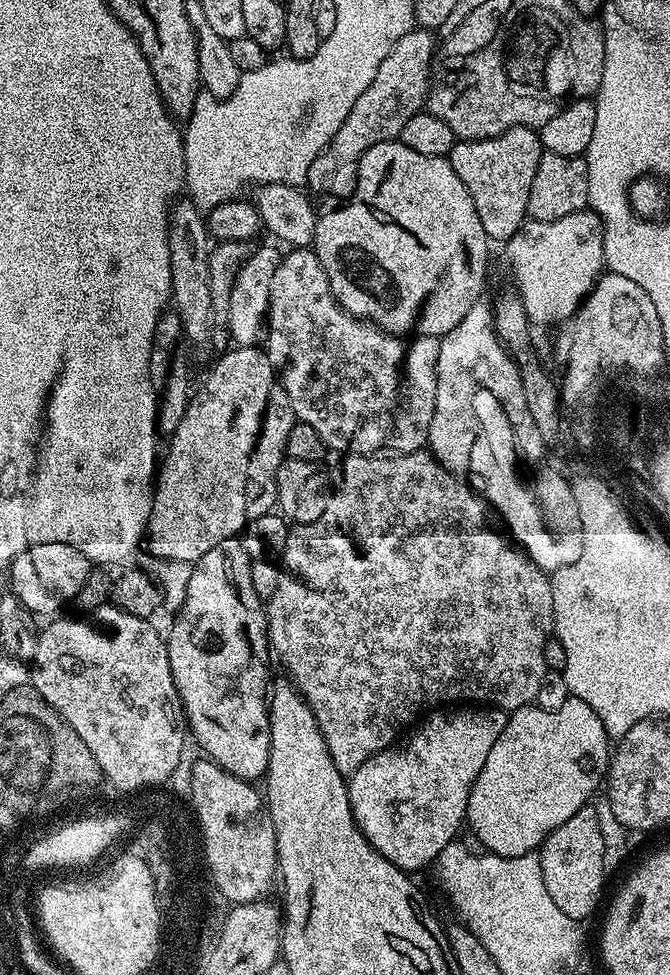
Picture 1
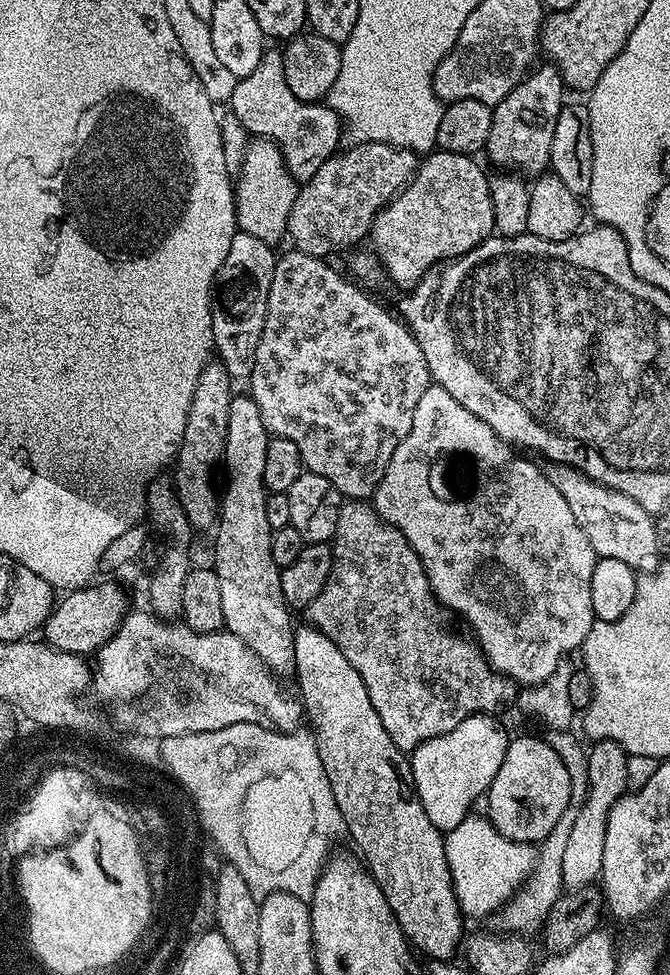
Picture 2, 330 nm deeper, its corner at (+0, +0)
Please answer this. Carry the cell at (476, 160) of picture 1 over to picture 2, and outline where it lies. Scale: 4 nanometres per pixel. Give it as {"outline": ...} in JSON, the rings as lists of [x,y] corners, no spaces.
{"outline":[[[544,62],[541,68],[533,67],[530,74],[525,75],[506,98],[502,98],[502,102],[494,105],[486,156],[497,164],[497,169],[535,178],[551,165],[550,146],[554,142],[558,114],[566,104],[564,92],[566,85],[559,68],[551,62]]]}

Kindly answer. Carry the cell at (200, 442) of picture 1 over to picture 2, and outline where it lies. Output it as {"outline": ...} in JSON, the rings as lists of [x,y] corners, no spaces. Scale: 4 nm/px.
{"outline":[[[93,582],[87,588],[74,588],[55,601],[42,629],[43,639],[52,648],[87,657],[100,651],[130,611],[128,596],[116,584]]]}

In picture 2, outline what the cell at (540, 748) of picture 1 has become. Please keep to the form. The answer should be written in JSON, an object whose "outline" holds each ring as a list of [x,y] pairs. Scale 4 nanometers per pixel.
{"outline":[[[513,735],[508,742],[506,758],[502,758],[502,766],[498,766],[498,774],[494,774],[494,782],[489,786],[487,794],[489,796],[487,817],[492,825],[506,838],[535,845],[537,842],[543,842],[550,834],[550,830],[558,826],[558,818],[562,818],[570,802],[570,774],[566,774],[562,758],[558,758],[558,754],[548,745],[547,739]]]}

